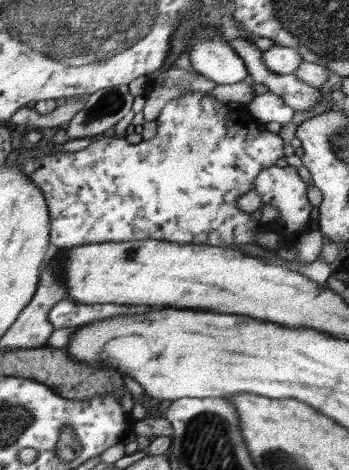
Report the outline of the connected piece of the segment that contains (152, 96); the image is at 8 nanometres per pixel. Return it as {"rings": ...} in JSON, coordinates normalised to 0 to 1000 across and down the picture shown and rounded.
{"rings":[[[513,143],[456,151],[424,172],[418,217],[404,243],[413,260],[447,255],[484,215],[524,202],[530,194],[599,196],[625,179],[610,168],[570,155],[542,153]]]}

